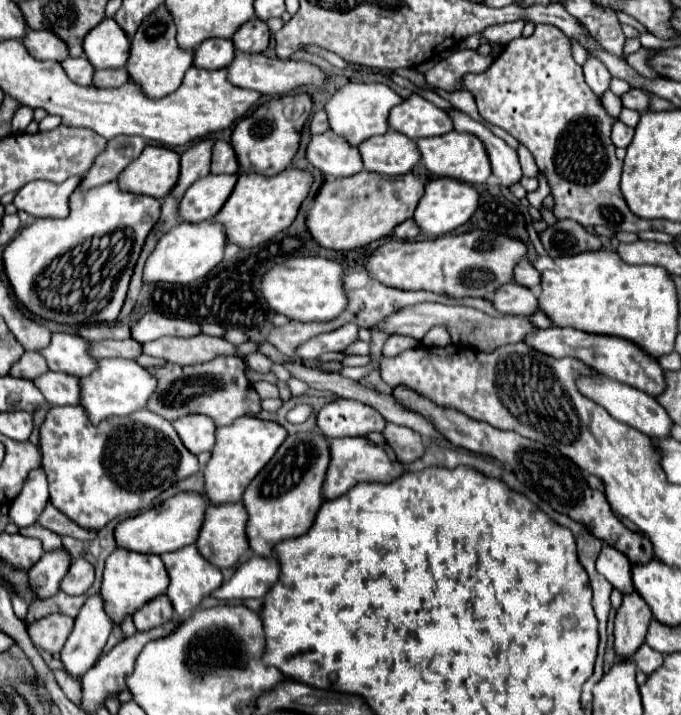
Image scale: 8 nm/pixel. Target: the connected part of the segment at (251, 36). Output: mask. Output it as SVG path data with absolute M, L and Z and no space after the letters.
M253 18L249 22L245 22L235 34L233 34L233 44L235 44L235 50L237 52L243 52L243 54L261 54L267 44L269 44L269 28L265 22Z

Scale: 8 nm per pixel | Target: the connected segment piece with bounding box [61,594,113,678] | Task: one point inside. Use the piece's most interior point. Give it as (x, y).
(92, 626)

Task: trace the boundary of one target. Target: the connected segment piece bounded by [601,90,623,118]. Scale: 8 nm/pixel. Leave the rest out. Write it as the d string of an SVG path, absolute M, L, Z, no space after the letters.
M607 90L607 94L603 94L603 98L601 98L601 102L603 102L603 106L607 108L607 112L611 114L611 116L619 116L619 112L621 112L621 100L611 92L611 90Z

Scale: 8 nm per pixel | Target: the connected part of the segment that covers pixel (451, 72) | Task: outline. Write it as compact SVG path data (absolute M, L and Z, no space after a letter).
M458 49L449 58L435 62L425 72L425 80L431 86L443 88L447 92L455 92L459 90L459 82L463 74L484 72L491 66L493 60L490 55L481 55L477 50Z

